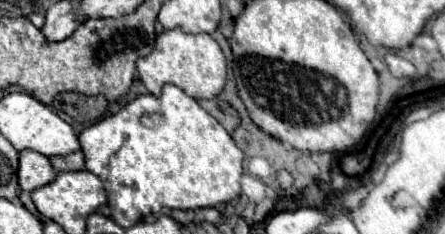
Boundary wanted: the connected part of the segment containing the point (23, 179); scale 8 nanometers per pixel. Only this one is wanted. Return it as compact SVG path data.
M20 151L20 169L18 169L18 183L24 191L34 191L42 185L54 181L56 171L50 165L50 159L36 151Z

